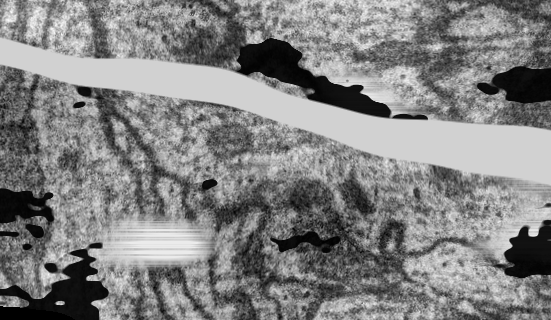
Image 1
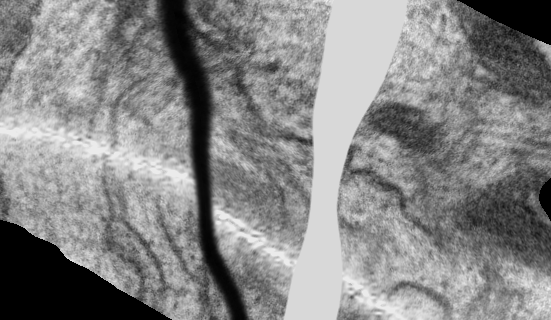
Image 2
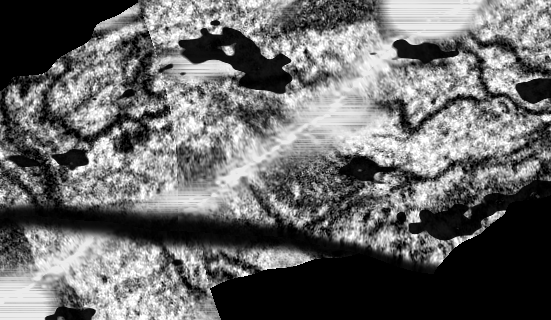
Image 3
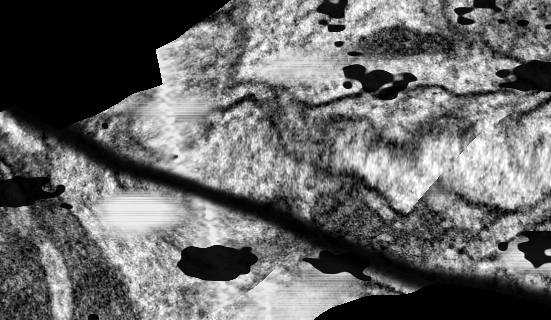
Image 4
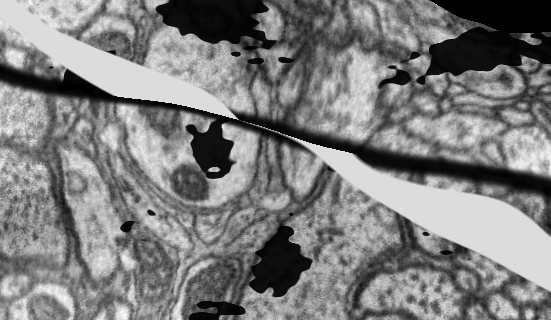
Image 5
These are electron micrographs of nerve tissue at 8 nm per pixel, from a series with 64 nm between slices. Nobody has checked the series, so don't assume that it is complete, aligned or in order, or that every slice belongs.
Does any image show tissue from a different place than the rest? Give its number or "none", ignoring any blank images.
5

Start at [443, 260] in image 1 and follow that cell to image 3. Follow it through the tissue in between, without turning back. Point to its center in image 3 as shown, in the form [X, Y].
[465, 129]

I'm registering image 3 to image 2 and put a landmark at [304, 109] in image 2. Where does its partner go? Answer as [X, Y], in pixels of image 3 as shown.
[268, 49]

